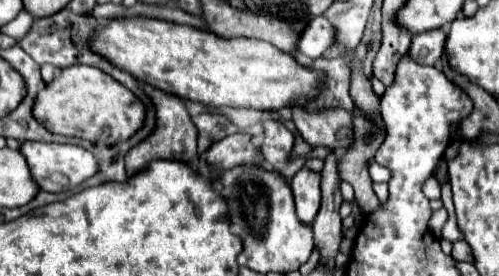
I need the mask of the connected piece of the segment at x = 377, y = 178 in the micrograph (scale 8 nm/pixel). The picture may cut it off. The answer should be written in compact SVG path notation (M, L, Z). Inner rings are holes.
M371 163L371 167L369 167L369 175L371 175L371 179L375 181L375 183L387 183L389 179L391 179L391 171L387 171L383 165L379 165L379 163Z

